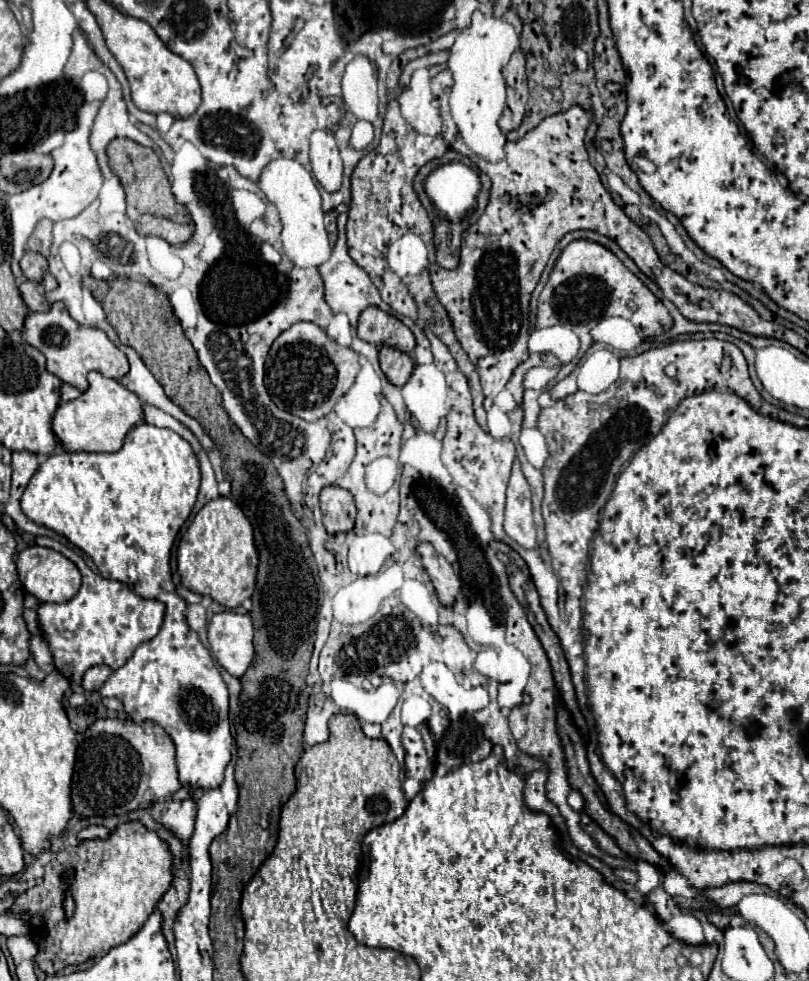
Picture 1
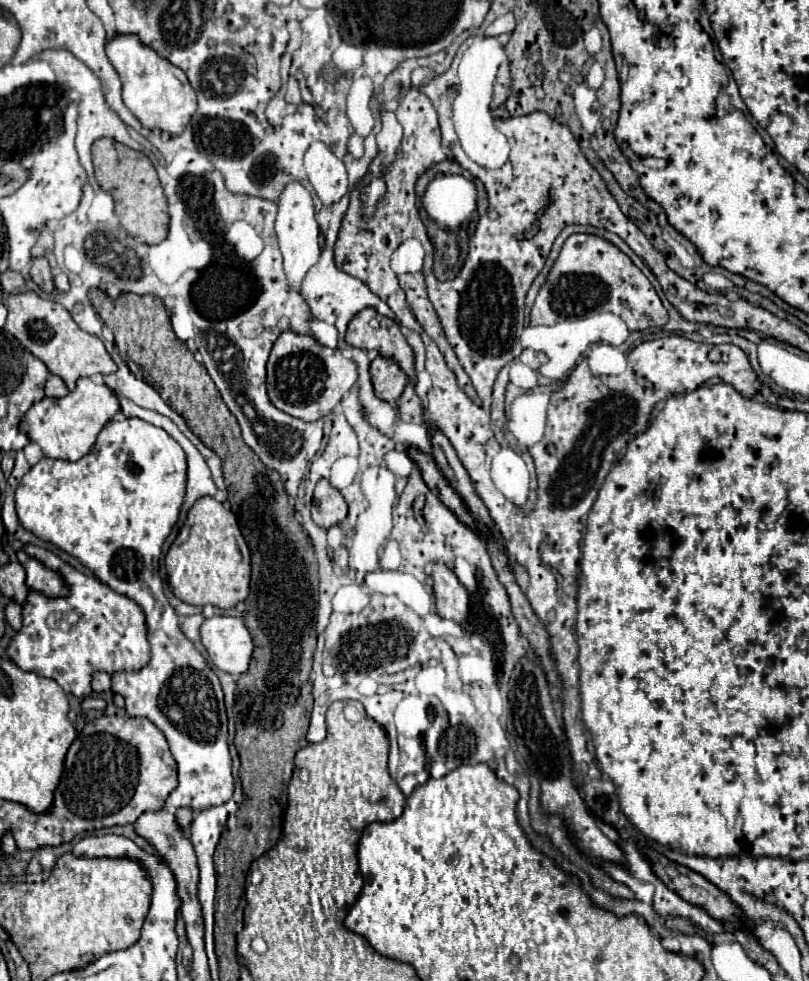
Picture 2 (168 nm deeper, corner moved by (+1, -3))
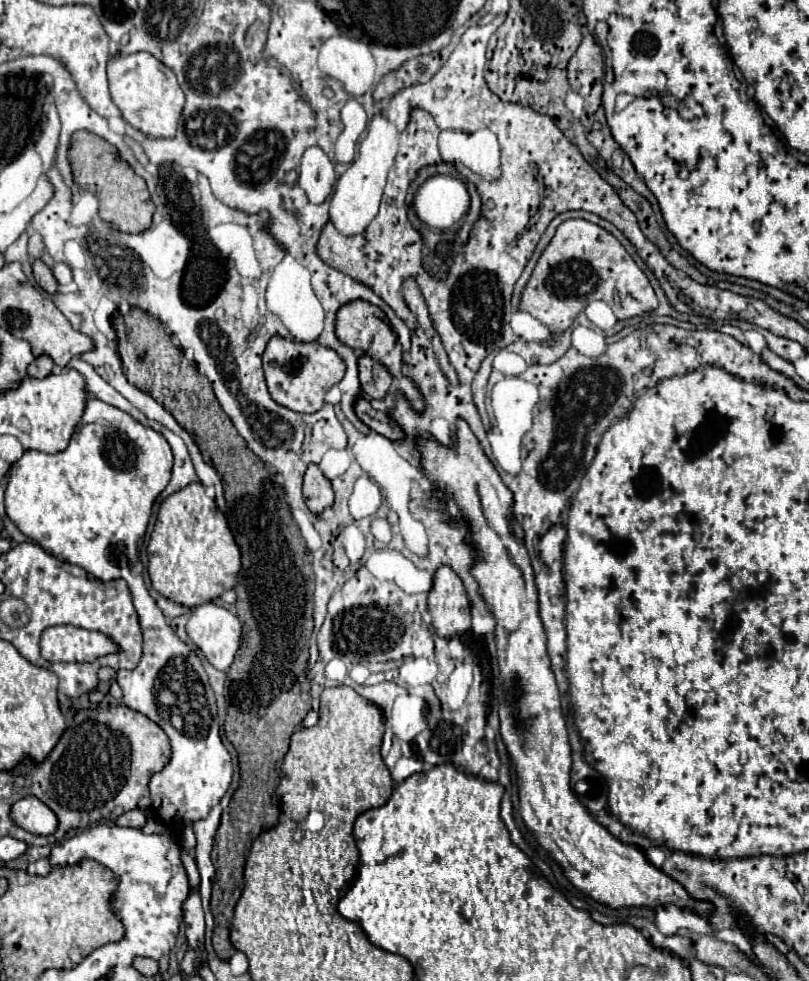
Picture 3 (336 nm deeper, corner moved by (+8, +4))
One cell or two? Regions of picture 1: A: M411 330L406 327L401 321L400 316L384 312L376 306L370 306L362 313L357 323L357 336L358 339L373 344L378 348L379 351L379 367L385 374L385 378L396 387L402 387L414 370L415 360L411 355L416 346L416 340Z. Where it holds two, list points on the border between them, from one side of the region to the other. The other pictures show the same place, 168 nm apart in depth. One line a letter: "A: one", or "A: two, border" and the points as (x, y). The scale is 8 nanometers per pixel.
A: two, border (378, 348), (381, 345), (390, 345), (410, 354)

